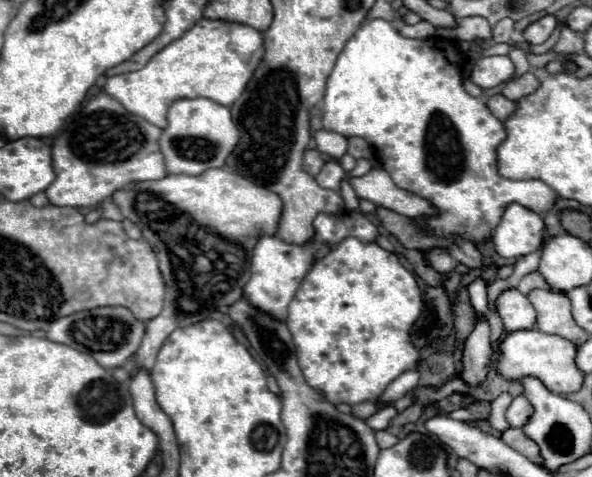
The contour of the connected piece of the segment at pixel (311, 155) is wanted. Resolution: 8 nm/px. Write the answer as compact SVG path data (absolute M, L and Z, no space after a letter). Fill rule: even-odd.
M307 150L303 156L303 170L307 170L311 176L317 176L321 166L323 166L323 160L319 150Z

